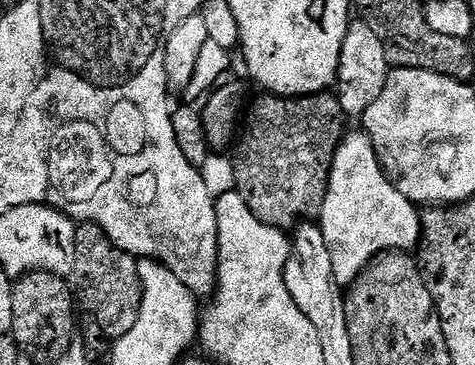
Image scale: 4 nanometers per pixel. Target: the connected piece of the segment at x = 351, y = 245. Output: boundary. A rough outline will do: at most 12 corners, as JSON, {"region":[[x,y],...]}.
{"region":[[365,131],[334,152],[320,224],[343,287],[422,219]]}

